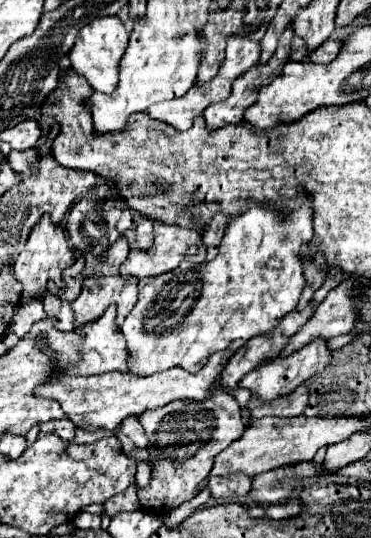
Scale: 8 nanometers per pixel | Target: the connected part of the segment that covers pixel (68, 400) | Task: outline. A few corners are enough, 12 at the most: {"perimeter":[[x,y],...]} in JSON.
{"perimeter":[[226,365],[58,375],[34,395],[76,427],[114,431],[178,399],[204,401]]}

